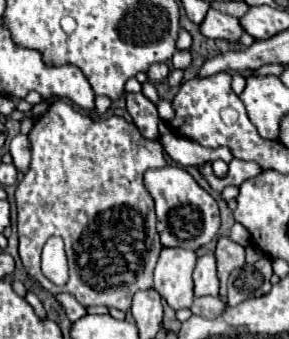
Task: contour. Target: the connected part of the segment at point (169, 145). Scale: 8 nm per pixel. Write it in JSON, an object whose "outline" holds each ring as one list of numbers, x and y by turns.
{"outline":[[175,133,163,135,159,141,161,141,163,149,167,151,167,155,175,163,179,163,183,167,189,167,189,165,195,165,197,167,197,165,203,165,203,163,213,161,213,157,223,159,225,163,229,163,233,159,231,149,227,149,227,147,209,149,209,147,203,147,203,145,199,145,195,141,189,141,185,137,181,137,181,135,175,135]]}

